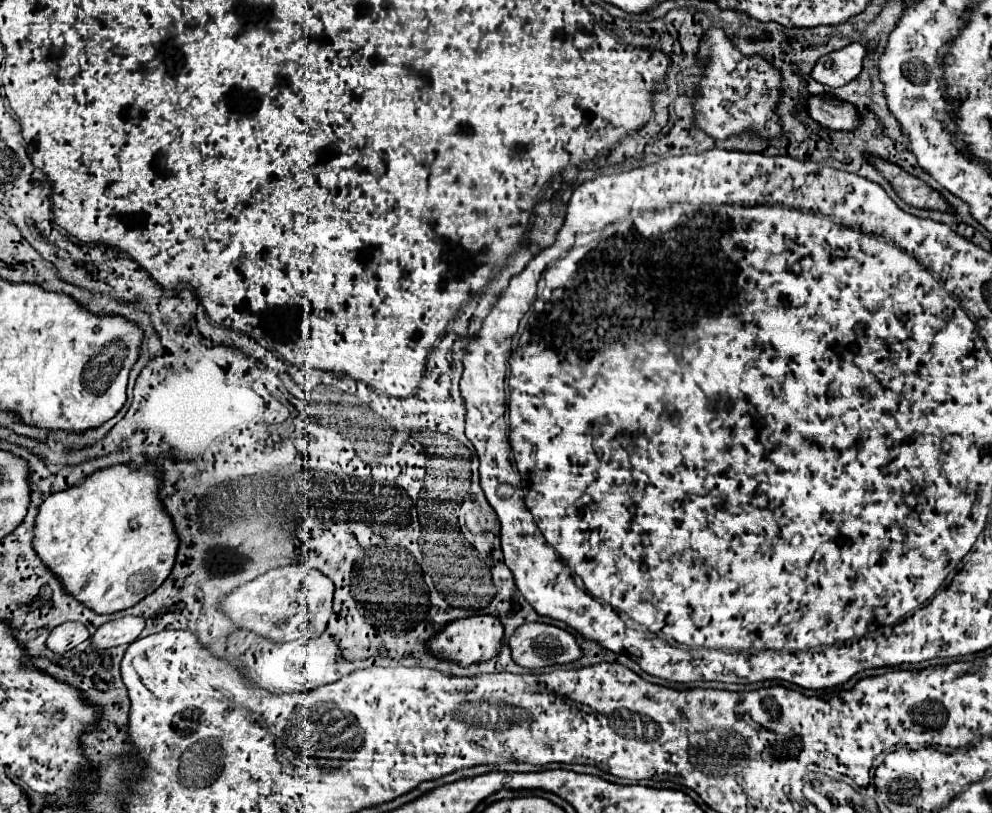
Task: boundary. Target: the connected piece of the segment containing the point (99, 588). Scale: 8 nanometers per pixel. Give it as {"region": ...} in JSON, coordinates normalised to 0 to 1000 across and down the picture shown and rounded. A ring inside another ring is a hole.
{"region":[[[144,567],[144,572],[118,569],[88,584],[80,597],[47,609],[39,624],[33,675],[64,715],[64,722],[72,727],[78,739],[86,739],[96,754],[116,754],[140,742],[146,732],[154,729],[174,700],[180,661],[176,658],[172,633],[168,633],[168,629],[164,629],[166,624],[160,619],[160,587],[162,579],[152,567]],[[138,707],[152,707],[154,715],[136,717]]]}

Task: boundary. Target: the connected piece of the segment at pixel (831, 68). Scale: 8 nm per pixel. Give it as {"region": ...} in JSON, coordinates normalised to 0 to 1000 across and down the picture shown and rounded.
{"region":[[[858,53],[846,63],[830,68],[818,87],[818,95],[834,107],[848,107],[866,95],[870,85],[870,73],[874,68],[874,58],[868,53]]]}

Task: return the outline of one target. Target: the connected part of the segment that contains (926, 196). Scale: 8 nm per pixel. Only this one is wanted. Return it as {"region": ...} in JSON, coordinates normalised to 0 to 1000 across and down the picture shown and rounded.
{"region":[[[874,193],[890,218],[898,225],[900,235],[916,252],[928,255],[928,257],[943,257],[943,260],[961,260],[961,255],[932,223],[926,223],[926,218],[906,208],[904,203],[898,203],[894,198],[886,198],[886,193]]]}

